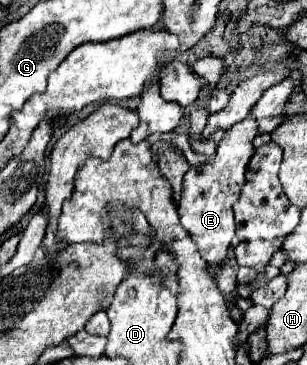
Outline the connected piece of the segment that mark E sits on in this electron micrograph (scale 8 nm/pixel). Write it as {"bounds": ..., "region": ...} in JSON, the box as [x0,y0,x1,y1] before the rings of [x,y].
{"bounds":[178,118,256,276],"region":[[[246,118],[238,124],[234,124],[234,128],[224,132],[224,138],[222,138],[212,162],[202,164],[196,170],[192,168],[184,176],[184,190],[182,190],[182,198],[178,204],[180,224],[190,232],[192,240],[196,242],[196,246],[200,250],[200,256],[204,256],[204,260],[208,260],[208,264],[210,264],[208,272],[212,276],[218,270],[218,262],[226,258],[230,242],[234,238],[236,222],[234,222],[234,214],[232,214],[232,204],[238,200],[240,190],[246,180],[244,172],[254,154],[254,146],[252,146],[254,136],[256,136],[254,118]]]}

